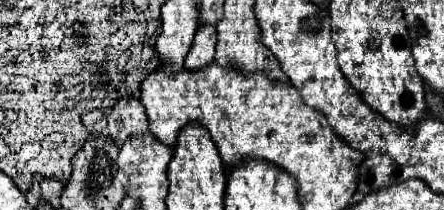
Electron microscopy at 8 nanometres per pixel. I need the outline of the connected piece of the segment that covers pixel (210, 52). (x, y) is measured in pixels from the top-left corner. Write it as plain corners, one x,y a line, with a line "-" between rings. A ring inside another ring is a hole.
198,27
184,67
188,71
198,71
200,67
210,65
214,61
214,47
216,47
216,29

